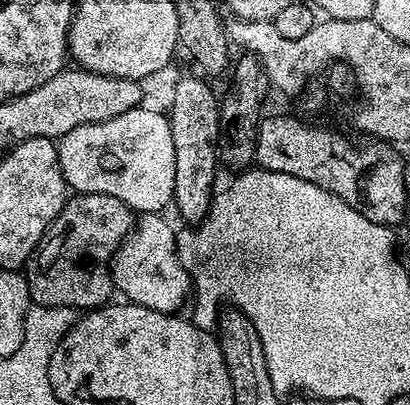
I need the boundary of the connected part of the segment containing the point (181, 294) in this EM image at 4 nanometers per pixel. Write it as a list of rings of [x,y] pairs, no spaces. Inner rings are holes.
[[[144,213],[135,220],[132,231],[112,254],[110,270],[112,285],[129,303],[154,309],[158,313],[175,315],[193,294],[192,278],[176,252],[177,228],[172,228],[160,213]]]

